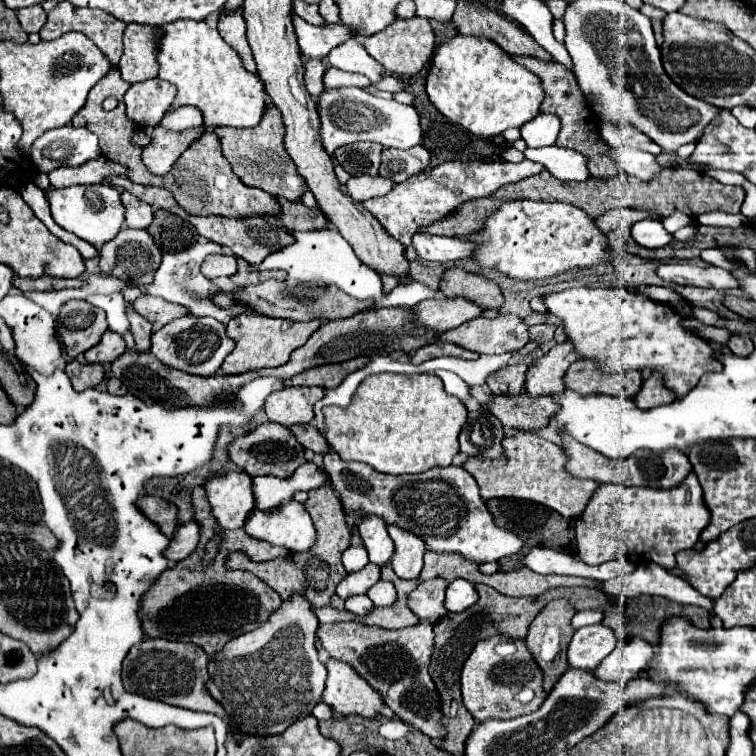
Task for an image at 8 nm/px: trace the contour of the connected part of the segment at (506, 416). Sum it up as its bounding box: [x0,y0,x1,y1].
[489,394,561,430]

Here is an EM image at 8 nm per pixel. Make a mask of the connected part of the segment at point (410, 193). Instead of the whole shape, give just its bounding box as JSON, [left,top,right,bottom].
[363,160,543,248]

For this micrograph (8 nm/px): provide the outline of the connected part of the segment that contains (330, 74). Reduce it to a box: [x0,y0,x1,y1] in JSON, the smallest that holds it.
[323,66,371,90]

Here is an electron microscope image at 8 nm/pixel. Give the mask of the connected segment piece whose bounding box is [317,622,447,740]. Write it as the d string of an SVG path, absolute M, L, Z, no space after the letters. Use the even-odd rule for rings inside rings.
M357 622L321 624L317 628L323 648L331 658L353 666L375 690L385 698L385 704L407 724L415 726L431 740L445 740L441 698L429 674L435 634L431 624L417 624L401 630L385 630L377 626L361 626Z

